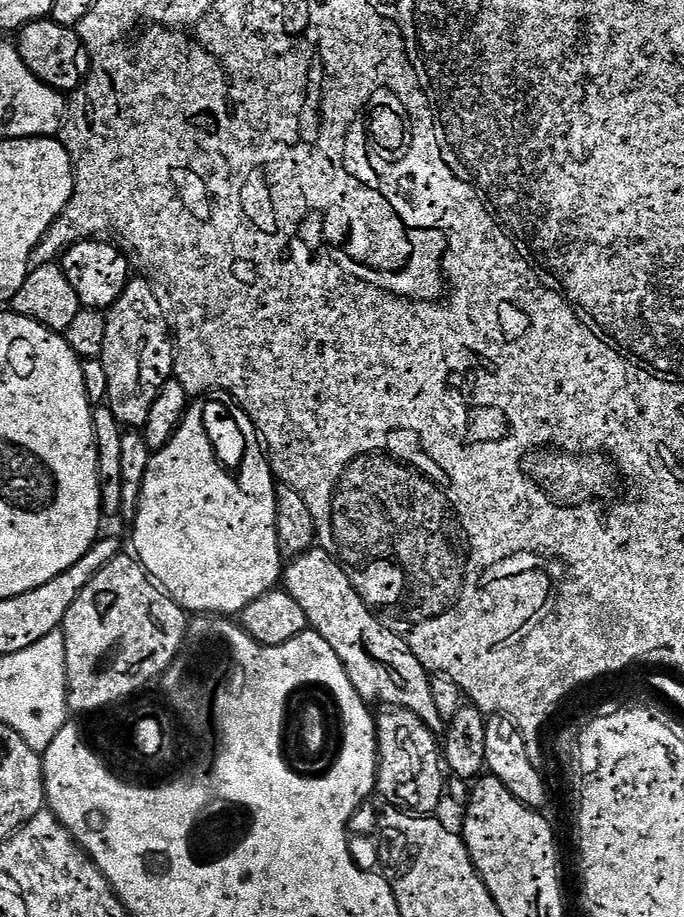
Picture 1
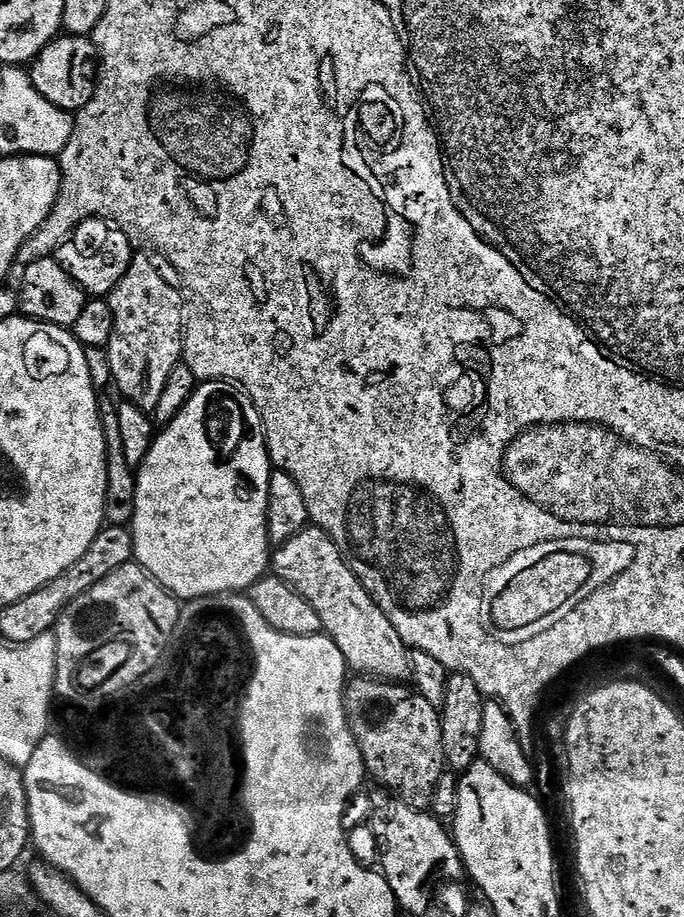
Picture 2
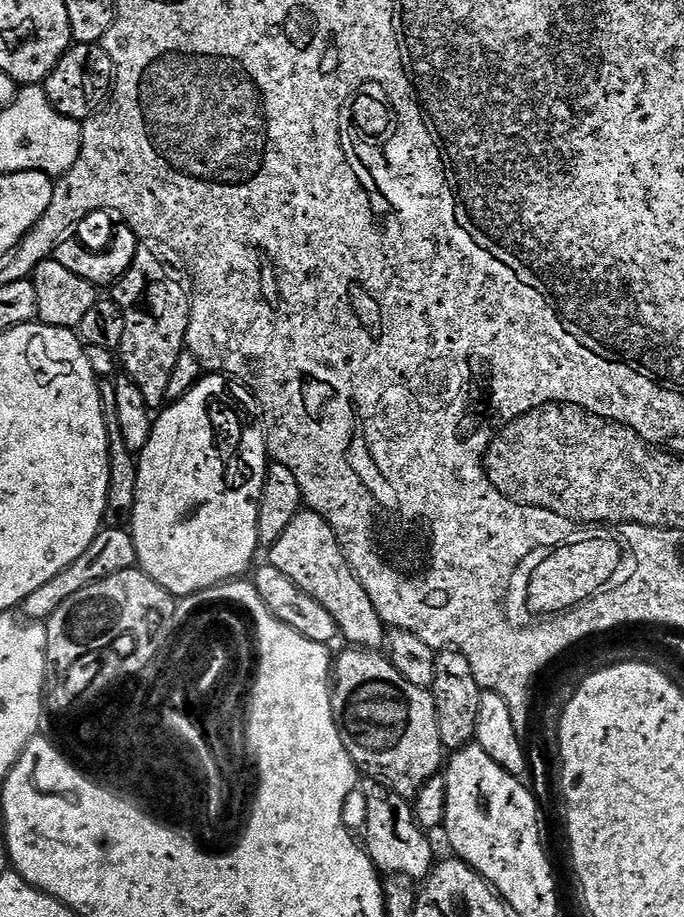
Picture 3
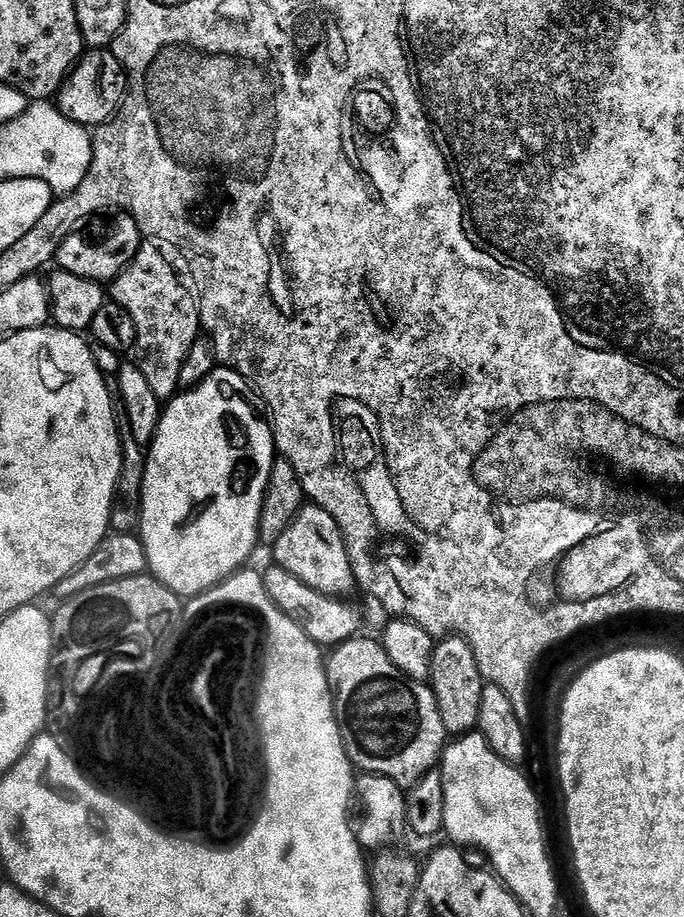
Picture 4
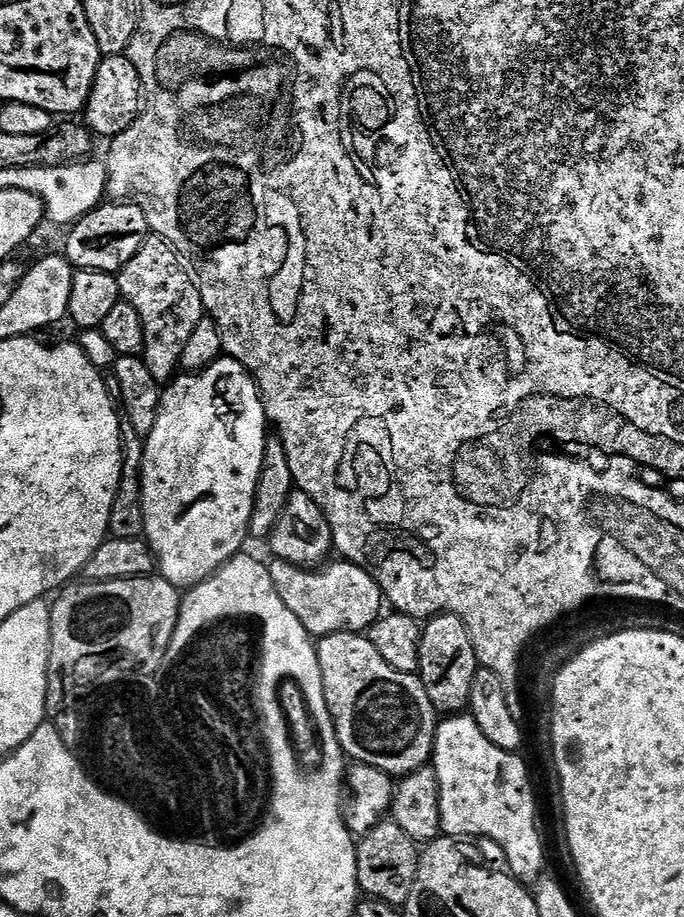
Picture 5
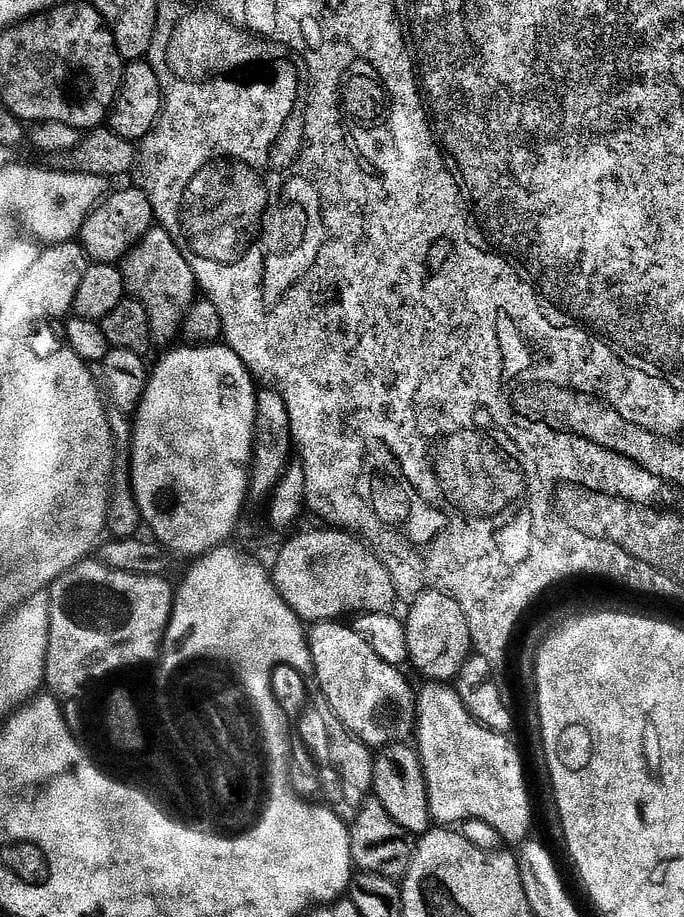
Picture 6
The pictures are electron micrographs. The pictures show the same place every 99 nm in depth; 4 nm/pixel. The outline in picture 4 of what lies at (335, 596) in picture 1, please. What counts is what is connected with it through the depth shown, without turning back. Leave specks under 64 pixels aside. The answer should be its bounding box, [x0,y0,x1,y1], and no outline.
[270,503,356,596]

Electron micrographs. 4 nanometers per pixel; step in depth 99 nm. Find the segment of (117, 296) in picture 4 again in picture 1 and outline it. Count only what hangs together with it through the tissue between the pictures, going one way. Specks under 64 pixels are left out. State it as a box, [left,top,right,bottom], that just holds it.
[102,279,176,430]

